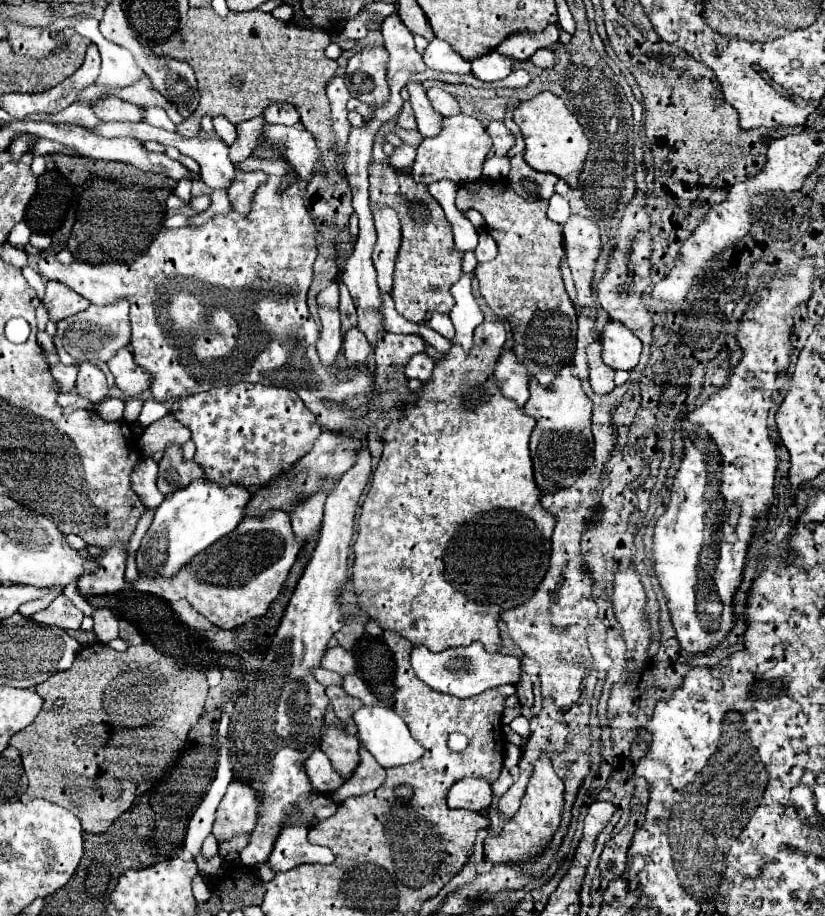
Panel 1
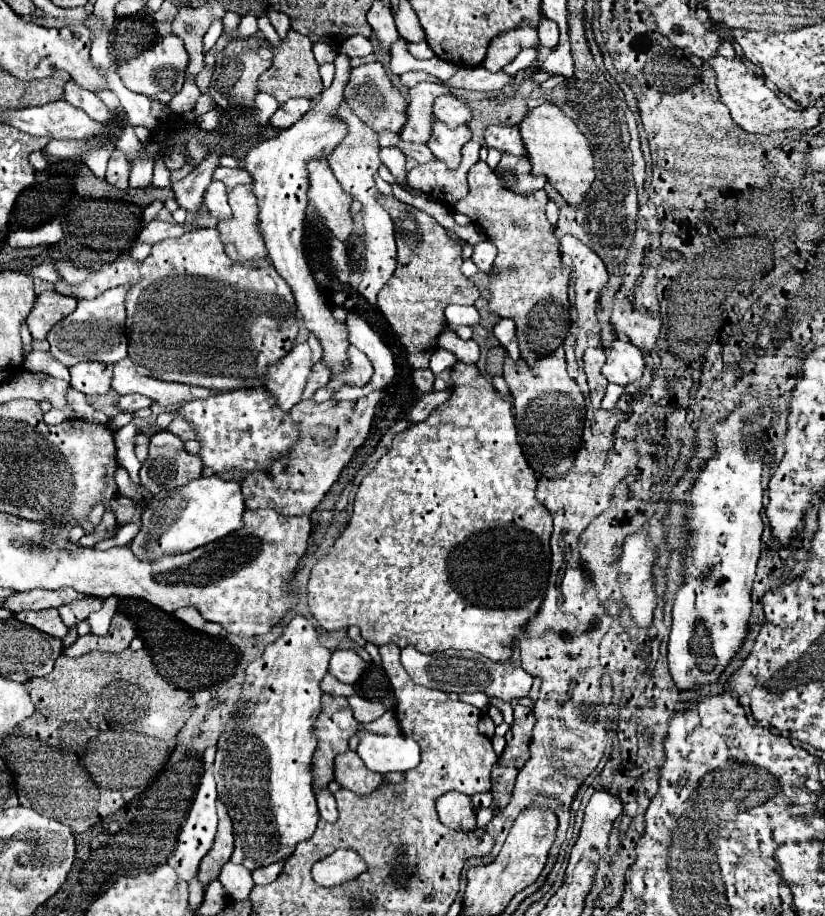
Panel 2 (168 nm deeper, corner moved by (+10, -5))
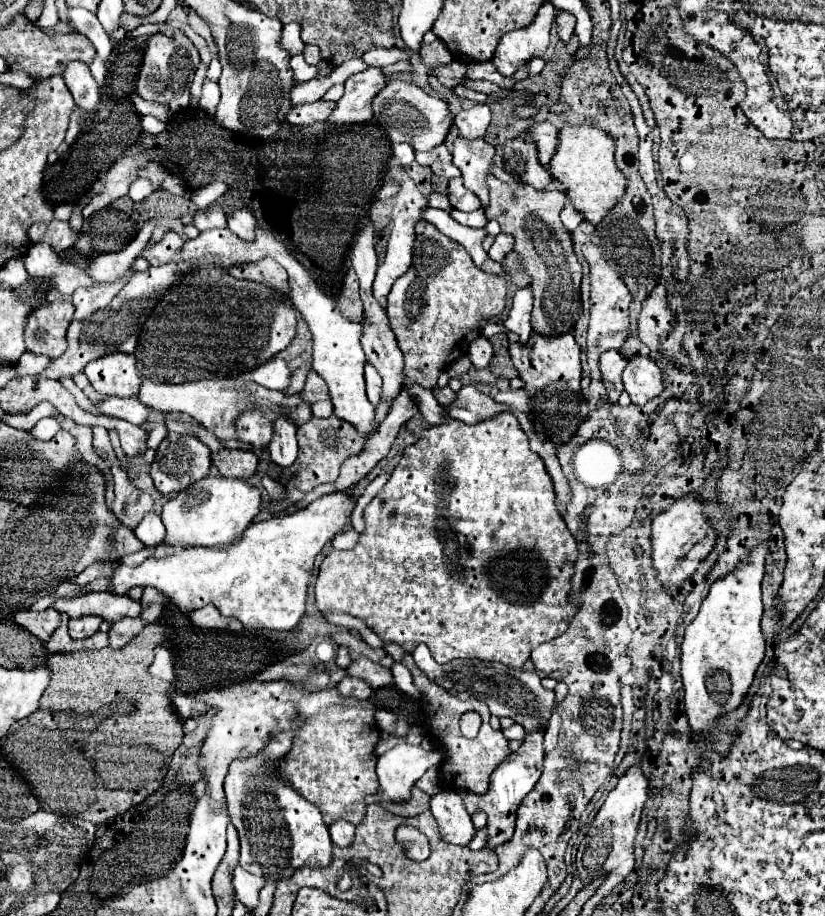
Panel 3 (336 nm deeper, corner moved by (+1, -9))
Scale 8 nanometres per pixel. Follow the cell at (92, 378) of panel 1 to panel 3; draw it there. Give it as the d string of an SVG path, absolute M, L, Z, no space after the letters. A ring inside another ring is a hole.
M121 351L103 355L87 363L85 375L89 377L95 391L107 397L135 397L139 383L143 381L135 365L135 355Z

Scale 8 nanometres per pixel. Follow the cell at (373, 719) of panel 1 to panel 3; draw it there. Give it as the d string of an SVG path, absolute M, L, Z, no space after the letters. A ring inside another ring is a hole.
M395 745L387 753L383 753L377 759L377 777L379 777L379 799L403 803L411 797L411 787L415 781L433 765L439 765L443 761L443 751L425 751L421 745Z

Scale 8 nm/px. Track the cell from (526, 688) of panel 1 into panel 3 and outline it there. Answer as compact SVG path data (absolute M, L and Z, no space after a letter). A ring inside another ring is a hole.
M529 733L523 739L523 745L509 755L493 773L491 773L491 785L489 791L485 795L474 794L470 791L461 791L459 794L463 797L463 803L469 811L469 815L483 811L489 817L489 825L487 825L487 845L485 849L495 849L497 845L507 843L513 837L515 831L515 819L517 819L517 807L521 805L521 801L525 799L527 793L533 791L535 783L541 777L543 771L543 733Z

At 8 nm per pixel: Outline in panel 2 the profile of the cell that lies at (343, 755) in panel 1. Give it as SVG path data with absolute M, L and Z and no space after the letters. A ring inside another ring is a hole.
M352 751L352 755L338 755L334 765L334 779L338 781L338 785L366 795L372 793L378 785L382 785L382 775L372 773L366 769L366 765L362 763L362 759Z

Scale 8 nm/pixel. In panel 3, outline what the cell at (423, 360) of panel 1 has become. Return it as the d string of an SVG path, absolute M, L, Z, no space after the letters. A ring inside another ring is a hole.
M443 387L443 389L433 389L437 401L443 405L443 407L449 407L453 401L455 401L455 391L451 391L451 387Z

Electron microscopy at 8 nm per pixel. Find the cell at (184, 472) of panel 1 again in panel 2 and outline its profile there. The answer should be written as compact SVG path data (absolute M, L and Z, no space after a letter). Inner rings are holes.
M172 433L150 437L150 453L140 469L140 485L152 495L182 487L202 475L202 463L182 447L184 443Z

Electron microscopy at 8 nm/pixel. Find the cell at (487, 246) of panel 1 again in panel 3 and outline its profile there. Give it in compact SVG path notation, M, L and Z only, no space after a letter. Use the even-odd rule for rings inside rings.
M499 233L499 235L495 237L495 243L493 243L491 249L489 249L489 257L491 257L493 261L503 261L505 255L513 251L513 241L515 241L515 239L513 239L511 235Z

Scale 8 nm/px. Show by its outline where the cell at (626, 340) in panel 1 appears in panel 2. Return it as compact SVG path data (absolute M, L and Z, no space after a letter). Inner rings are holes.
M614 339L606 349L606 363L602 367L602 375L616 385L628 385L640 379L644 369L642 351L634 347L630 341Z

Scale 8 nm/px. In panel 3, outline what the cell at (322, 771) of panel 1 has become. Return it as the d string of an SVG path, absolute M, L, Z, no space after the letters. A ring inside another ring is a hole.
M335 821L333 827L329 827L333 845L339 847L349 847L353 843L353 835L355 835L355 827L351 827L349 821Z

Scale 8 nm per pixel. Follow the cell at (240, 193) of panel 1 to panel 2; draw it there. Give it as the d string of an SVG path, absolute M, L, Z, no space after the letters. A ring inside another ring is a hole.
M242 185L228 191L228 203L232 217L218 221L216 225L228 257L240 263L268 257L262 243L262 233L258 231L258 199L252 193L252 187Z

